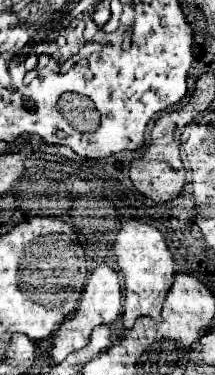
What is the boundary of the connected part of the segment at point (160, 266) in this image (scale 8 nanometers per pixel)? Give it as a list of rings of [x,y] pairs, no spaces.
[[[128,221],[112,241],[112,255],[118,261],[120,273],[124,275],[124,307],[122,307],[122,325],[130,329],[134,321],[142,315],[156,317],[156,311],[162,309],[168,287],[174,279],[172,255],[164,243],[164,237],[152,225],[140,221]]]

